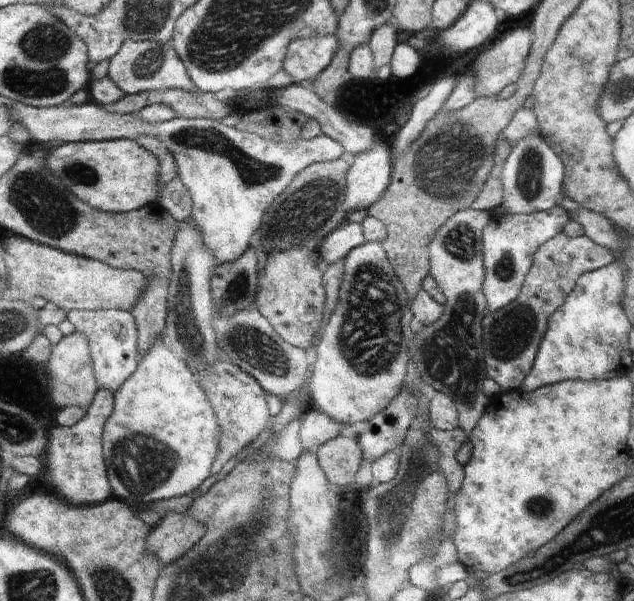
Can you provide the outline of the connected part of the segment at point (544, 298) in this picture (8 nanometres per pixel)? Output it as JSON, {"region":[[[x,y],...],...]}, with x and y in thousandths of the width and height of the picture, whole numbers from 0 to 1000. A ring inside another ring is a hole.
{"region":[[[883,388],[856,404],[842,423],[839,444],[828,461],[817,494],[785,517],[771,517],[760,531],[768,627],[785,637],[792,651],[820,647],[826,629],[839,614],[849,577],[864,547],[868,524],[890,504],[916,458],[957,443],[970,431],[970,421],[937,404],[924,391],[901,396]]]}

